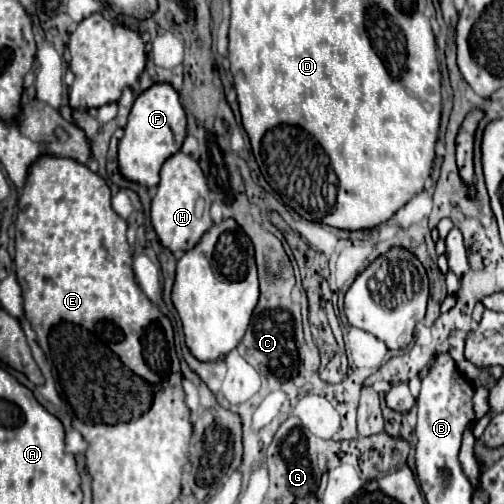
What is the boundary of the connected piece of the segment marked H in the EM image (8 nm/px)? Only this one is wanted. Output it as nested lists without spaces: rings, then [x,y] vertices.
[[[178,152],[168,158],[160,170],[160,184],[156,188],[156,196],[152,198],[152,228],[158,234],[158,240],[170,252],[188,252],[200,238],[212,228],[210,220],[210,198],[206,178],[196,160],[188,154]]]

